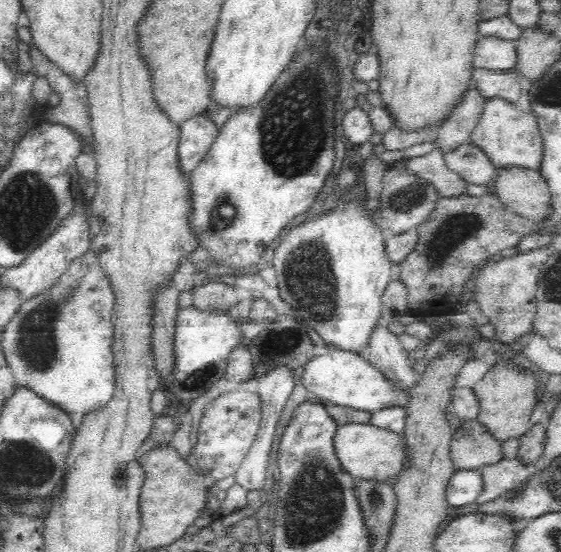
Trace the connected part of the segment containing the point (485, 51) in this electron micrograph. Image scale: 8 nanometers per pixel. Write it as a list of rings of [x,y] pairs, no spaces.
[[[497,37],[479,39],[474,51],[476,68],[513,70],[517,60],[516,43]]]

